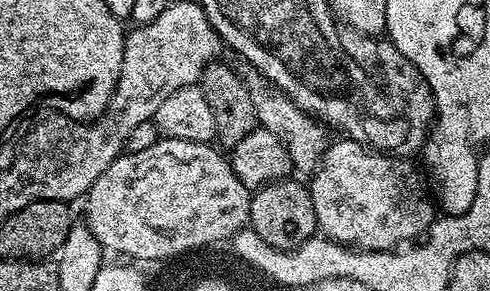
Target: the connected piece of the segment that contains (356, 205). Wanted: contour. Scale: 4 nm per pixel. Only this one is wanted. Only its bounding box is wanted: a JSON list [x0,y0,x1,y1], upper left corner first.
[309,140,437,249]

